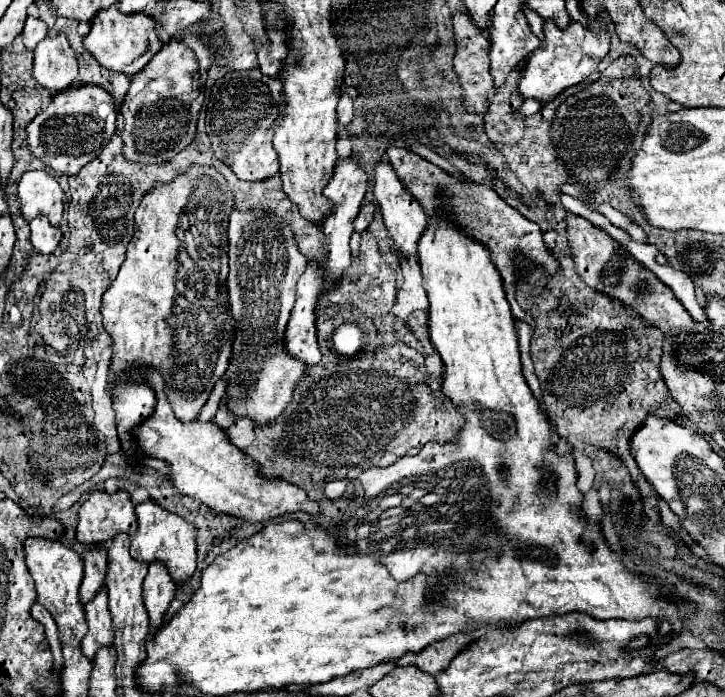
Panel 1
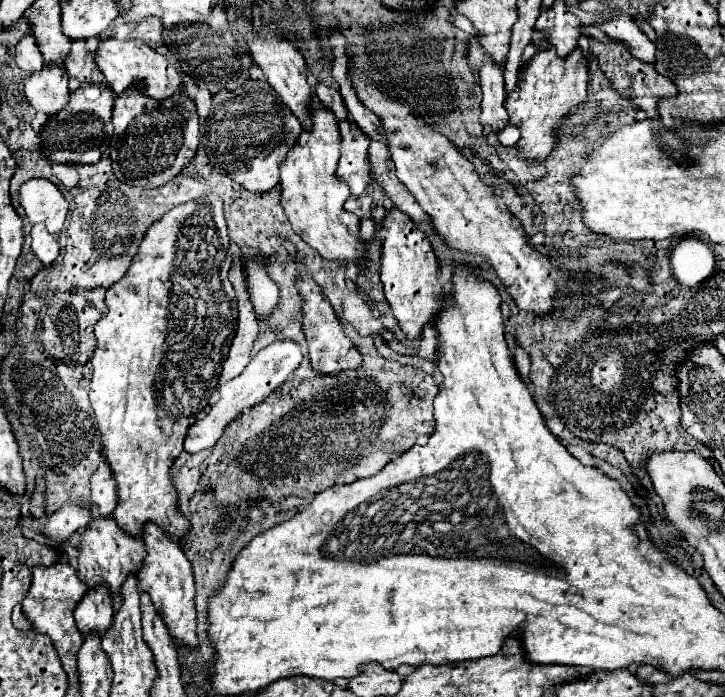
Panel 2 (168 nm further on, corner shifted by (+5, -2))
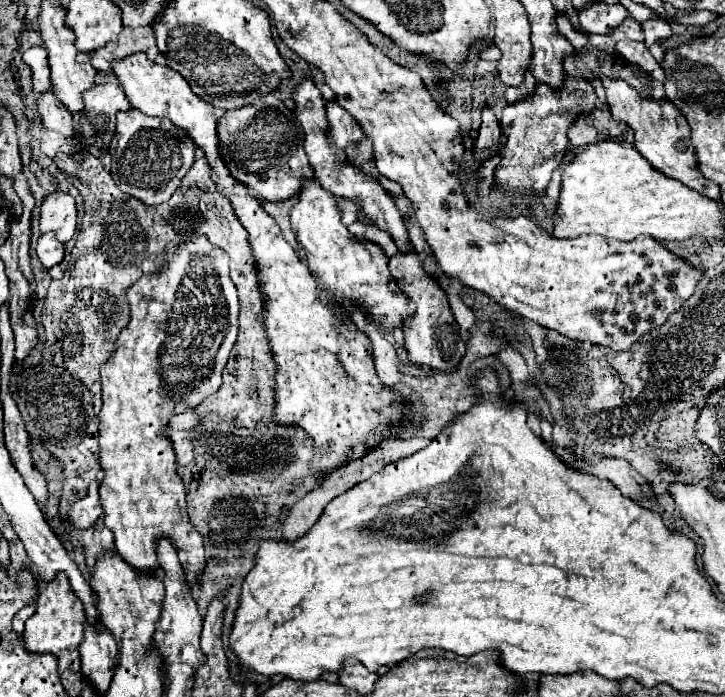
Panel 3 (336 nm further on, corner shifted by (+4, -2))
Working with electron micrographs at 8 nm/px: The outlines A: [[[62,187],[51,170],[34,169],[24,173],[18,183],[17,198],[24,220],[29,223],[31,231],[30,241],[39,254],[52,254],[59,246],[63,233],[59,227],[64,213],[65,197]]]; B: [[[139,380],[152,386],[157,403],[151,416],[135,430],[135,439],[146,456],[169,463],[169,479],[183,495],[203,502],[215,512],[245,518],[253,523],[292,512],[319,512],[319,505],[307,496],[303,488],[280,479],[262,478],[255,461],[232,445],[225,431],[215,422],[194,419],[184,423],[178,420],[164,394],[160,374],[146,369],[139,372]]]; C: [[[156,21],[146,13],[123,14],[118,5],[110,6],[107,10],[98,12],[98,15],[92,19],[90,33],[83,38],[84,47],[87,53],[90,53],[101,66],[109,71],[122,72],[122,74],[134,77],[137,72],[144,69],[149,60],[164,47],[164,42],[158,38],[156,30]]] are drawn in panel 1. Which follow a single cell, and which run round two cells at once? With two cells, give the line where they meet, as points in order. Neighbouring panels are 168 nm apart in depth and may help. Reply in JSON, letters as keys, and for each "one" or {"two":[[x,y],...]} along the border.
{"A":{"two":[[28,222],[33,217],[43,214],[53,225],[58,225]]},"B":"one","C":"one"}

